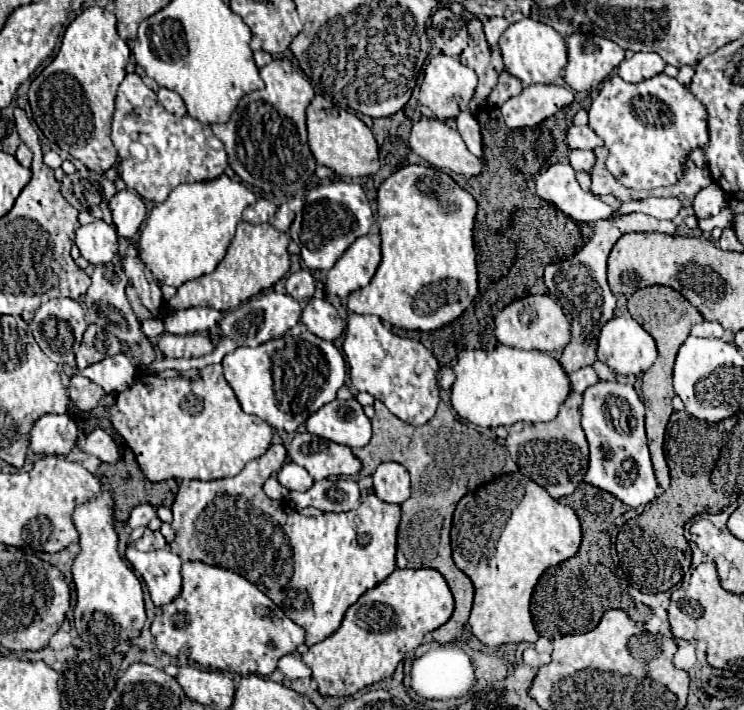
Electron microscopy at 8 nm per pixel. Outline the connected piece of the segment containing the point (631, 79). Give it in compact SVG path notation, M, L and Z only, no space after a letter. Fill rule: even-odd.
M635 53L619 65L619 77L627 83L641 83L663 73L665 61L657 53Z

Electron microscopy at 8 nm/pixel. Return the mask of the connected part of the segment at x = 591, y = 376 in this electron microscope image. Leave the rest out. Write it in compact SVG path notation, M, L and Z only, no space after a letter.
M581 367L579 371L571 373L569 379L571 379L571 389L577 391L577 393L583 393L587 387L591 387L591 385L595 385L599 381L593 367Z

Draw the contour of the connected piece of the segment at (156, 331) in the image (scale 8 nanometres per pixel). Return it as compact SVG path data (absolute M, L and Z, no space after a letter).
M141 319L141 331L145 337L153 339L153 337L159 337L165 329L163 329L163 321L161 319Z

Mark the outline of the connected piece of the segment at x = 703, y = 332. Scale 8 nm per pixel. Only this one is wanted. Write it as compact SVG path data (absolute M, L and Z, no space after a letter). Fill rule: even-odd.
M703 321L691 329L691 335L695 335L695 337L721 337L723 331L725 329L717 321Z

